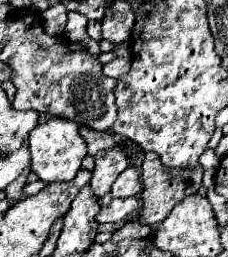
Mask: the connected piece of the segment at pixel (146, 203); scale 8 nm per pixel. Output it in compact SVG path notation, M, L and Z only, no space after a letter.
M147 153L141 165L141 179L143 179L143 191L141 191L141 211L139 211L139 221L147 223L151 227L151 231L155 231L161 223L161 219L165 219L169 215L169 211L185 197L193 195L199 191L201 187L201 179L203 179L203 167L197 165L193 171L189 169L167 169L163 167L163 163L159 161L159 155Z

